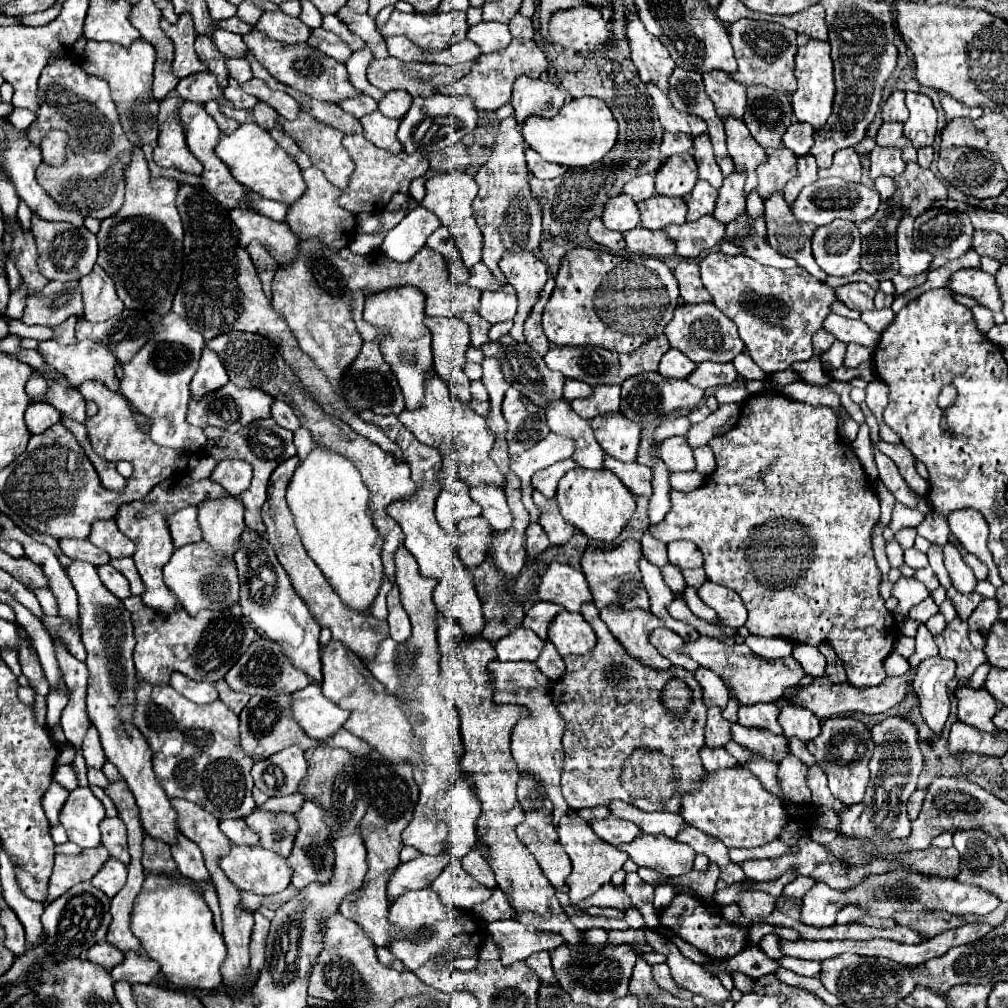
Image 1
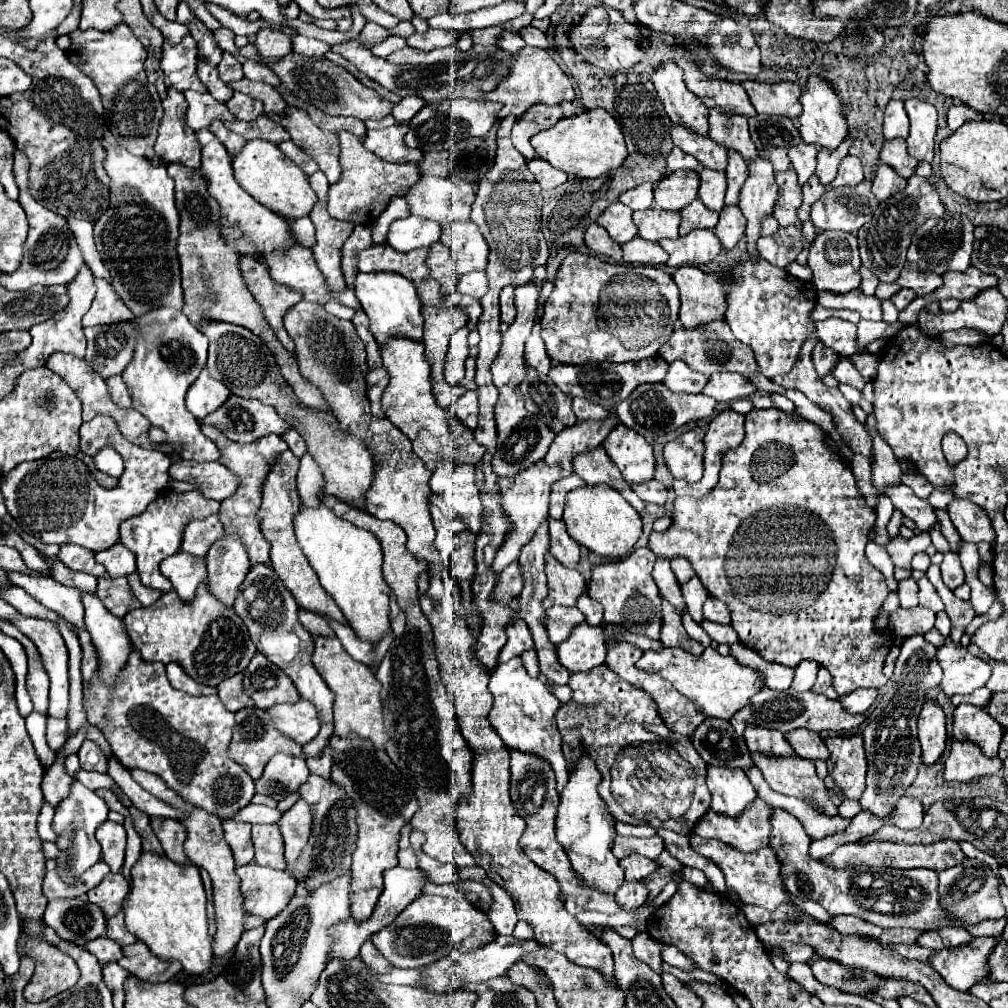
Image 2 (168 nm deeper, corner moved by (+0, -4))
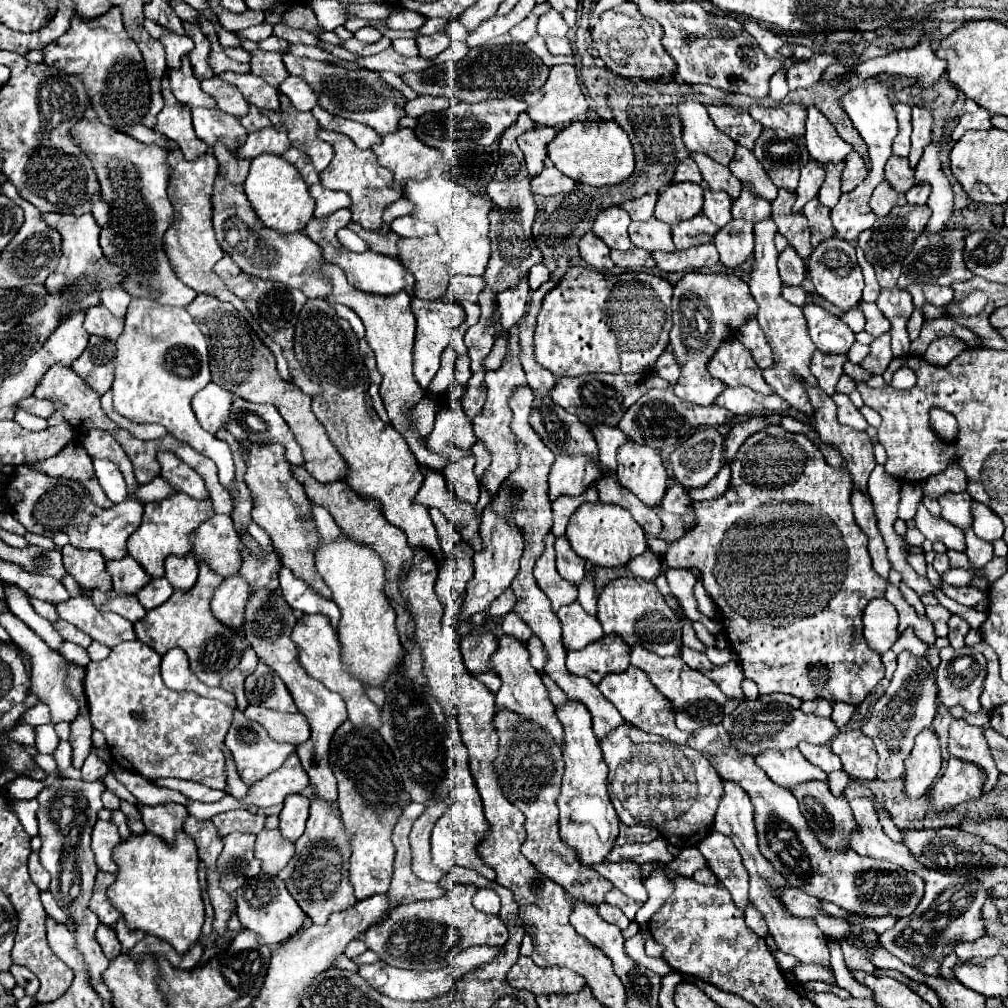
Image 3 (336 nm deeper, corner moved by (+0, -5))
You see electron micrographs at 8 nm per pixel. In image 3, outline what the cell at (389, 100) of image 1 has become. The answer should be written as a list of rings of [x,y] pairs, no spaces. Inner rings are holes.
[[[417,97],[413,101],[407,101],[405,113],[409,117],[419,117],[425,111],[443,111],[445,107],[453,105],[453,99],[441,99],[441,97]]]

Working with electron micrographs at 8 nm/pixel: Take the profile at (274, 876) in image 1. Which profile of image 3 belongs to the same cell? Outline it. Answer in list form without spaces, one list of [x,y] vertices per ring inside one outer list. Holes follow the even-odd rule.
[[[259,873],[257,877],[251,877],[241,885],[241,889],[235,891],[237,901],[237,915],[245,929],[251,929],[259,935],[261,943],[265,945],[277,945],[285,941],[289,935],[295,935],[301,929],[301,923],[305,921],[305,913],[299,907],[299,903],[291,897],[285,883],[273,875]]]

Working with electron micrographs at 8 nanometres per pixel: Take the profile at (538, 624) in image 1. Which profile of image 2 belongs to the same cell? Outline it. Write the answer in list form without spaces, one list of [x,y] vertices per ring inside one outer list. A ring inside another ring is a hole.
[[[553,606],[547,610],[547,632],[549,640],[553,644],[561,644],[569,634],[573,632],[575,626],[585,622],[585,616],[577,606],[565,608],[565,606]]]

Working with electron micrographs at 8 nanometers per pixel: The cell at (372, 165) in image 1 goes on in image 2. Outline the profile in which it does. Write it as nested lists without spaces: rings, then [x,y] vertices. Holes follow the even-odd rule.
[[[337,132],[339,138],[339,162],[341,178],[329,188],[329,214],[337,220],[349,220],[353,224],[373,224],[375,218],[387,208],[393,196],[405,196],[405,192],[419,180],[415,164],[389,164],[365,150],[359,138],[349,132]]]

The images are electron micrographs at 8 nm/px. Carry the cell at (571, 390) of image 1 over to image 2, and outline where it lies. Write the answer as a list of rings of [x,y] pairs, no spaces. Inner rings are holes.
[[[573,398],[573,412],[579,420],[601,420],[601,418],[609,418],[611,414],[603,406],[597,406],[585,398]]]

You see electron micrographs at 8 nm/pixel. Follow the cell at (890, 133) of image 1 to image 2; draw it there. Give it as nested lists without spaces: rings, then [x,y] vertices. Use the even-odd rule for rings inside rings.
[[[891,140],[883,144],[881,150],[881,162],[889,164],[901,178],[909,178],[917,166],[917,160],[907,154],[905,140]]]

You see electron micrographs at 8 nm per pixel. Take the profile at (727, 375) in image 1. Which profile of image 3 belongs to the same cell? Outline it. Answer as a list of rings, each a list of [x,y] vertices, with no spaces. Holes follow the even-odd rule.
[[[727,387],[723,393],[717,395],[715,405],[729,409],[735,415],[761,415],[761,413],[775,413],[775,411],[789,411],[789,403],[781,399],[781,403],[763,403],[765,397],[755,393],[749,387]]]

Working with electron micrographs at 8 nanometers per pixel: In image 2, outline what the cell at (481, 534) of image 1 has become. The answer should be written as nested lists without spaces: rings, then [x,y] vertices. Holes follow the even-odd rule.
[[[463,530],[459,534],[459,548],[451,558],[449,564],[449,576],[455,578],[457,582],[461,580],[469,580],[475,574],[475,558],[473,558],[473,550],[475,550],[475,534],[469,530]]]

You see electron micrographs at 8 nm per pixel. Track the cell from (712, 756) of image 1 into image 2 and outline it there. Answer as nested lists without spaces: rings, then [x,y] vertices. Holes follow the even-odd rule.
[[[707,768],[707,786],[713,794],[711,810],[725,816],[737,816],[745,810],[757,796],[753,784],[743,770],[729,768]]]

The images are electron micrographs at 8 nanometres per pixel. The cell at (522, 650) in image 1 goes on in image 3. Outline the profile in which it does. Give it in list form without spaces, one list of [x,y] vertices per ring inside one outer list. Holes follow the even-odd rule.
[[[513,611],[507,613],[507,615],[503,617],[501,627],[503,627],[503,633],[505,633],[505,635],[511,635],[511,637],[519,639],[521,643],[527,643],[529,637],[531,637],[529,627],[525,627],[525,623],[523,623],[523,621],[513,613]]]

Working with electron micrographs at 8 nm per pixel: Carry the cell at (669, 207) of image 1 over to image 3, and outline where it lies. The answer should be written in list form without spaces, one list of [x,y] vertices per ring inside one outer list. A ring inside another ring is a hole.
[[[651,217],[643,223],[631,223],[629,225],[629,237],[635,247],[647,249],[647,251],[675,251],[675,245],[671,241],[671,225],[661,223],[659,219]]]

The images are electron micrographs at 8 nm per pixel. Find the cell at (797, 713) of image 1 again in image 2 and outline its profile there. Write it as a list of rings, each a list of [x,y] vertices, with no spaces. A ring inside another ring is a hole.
[[[797,728],[789,734],[785,734],[785,738],[793,746],[797,756],[801,756],[801,758],[807,758],[807,760],[827,760],[829,758],[825,740],[817,734],[813,734],[811,730]]]

